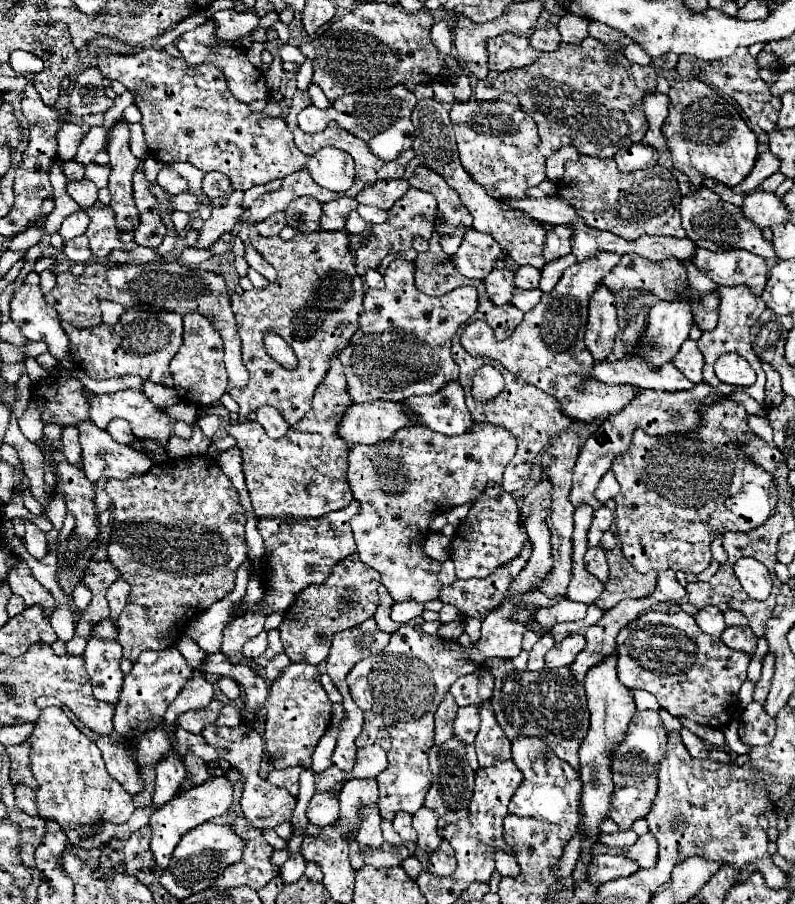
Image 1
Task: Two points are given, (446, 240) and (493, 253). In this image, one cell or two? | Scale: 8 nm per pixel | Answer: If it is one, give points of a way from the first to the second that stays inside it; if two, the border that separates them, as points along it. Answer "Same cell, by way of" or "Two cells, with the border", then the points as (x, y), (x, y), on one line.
Two cells, with the border (454, 256), (455, 253), (459, 250), (460, 244), (463, 242), (464, 236), (468, 233), (468, 230)

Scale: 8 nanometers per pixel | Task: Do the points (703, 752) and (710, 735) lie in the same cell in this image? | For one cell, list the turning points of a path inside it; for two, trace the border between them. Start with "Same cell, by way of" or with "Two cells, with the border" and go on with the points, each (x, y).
Two cells, with the border (682, 727), (689, 729), (691, 733), (694, 733), (699, 739), (710, 745), (711, 748)

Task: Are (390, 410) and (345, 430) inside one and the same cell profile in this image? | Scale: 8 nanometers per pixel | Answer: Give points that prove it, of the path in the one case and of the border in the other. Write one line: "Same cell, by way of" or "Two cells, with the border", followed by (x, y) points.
Same cell, by way of (353, 419)

